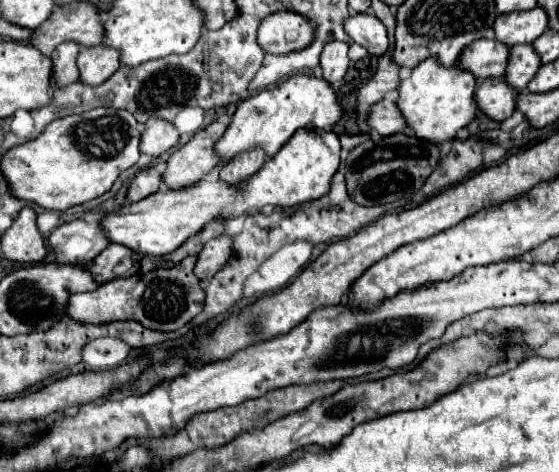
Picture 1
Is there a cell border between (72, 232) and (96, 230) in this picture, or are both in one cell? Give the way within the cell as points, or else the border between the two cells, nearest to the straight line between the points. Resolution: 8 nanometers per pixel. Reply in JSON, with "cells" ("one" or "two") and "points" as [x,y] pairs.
{"cells":"one","points":[[83,230]]}

